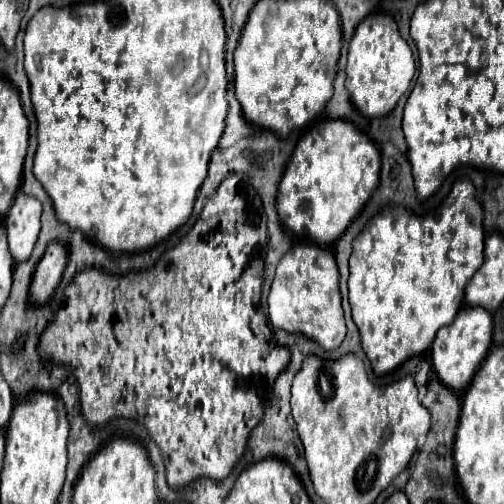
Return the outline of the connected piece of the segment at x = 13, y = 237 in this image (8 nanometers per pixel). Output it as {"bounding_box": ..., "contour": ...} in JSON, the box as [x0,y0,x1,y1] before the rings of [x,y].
{"bounding_box":[5,191,41,263],"contour":[[[19,191],[5,219],[9,249],[15,263],[27,261],[31,257],[41,229],[39,219],[41,219],[41,203],[35,197],[29,197]]]}

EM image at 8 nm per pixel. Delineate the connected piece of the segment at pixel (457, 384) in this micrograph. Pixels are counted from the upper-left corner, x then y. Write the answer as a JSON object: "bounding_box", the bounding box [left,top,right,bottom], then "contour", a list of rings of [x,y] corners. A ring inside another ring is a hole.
{"bounding_box":[431,307,493,391],"contour":[[[463,307],[451,325],[439,329],[433,345],[431,345],[431,359],[439,379],[451,387],[453,391],[465,391],[471,383],[477,367],[487,357],[491,345],[491,329],[493,321],[491,315],[483,307]]]}

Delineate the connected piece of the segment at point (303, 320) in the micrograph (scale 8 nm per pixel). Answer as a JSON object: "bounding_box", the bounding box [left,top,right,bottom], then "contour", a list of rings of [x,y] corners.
{"bounding_box":[269,245,347,351],"contour":[[[295,245],[283,255],[271,285],[269,317],[275,327],[285,329],[287,333],[301,333],[327,351],[341,345],[347,327],[341,307],[339,271],[331,251],[317,245]]]}

